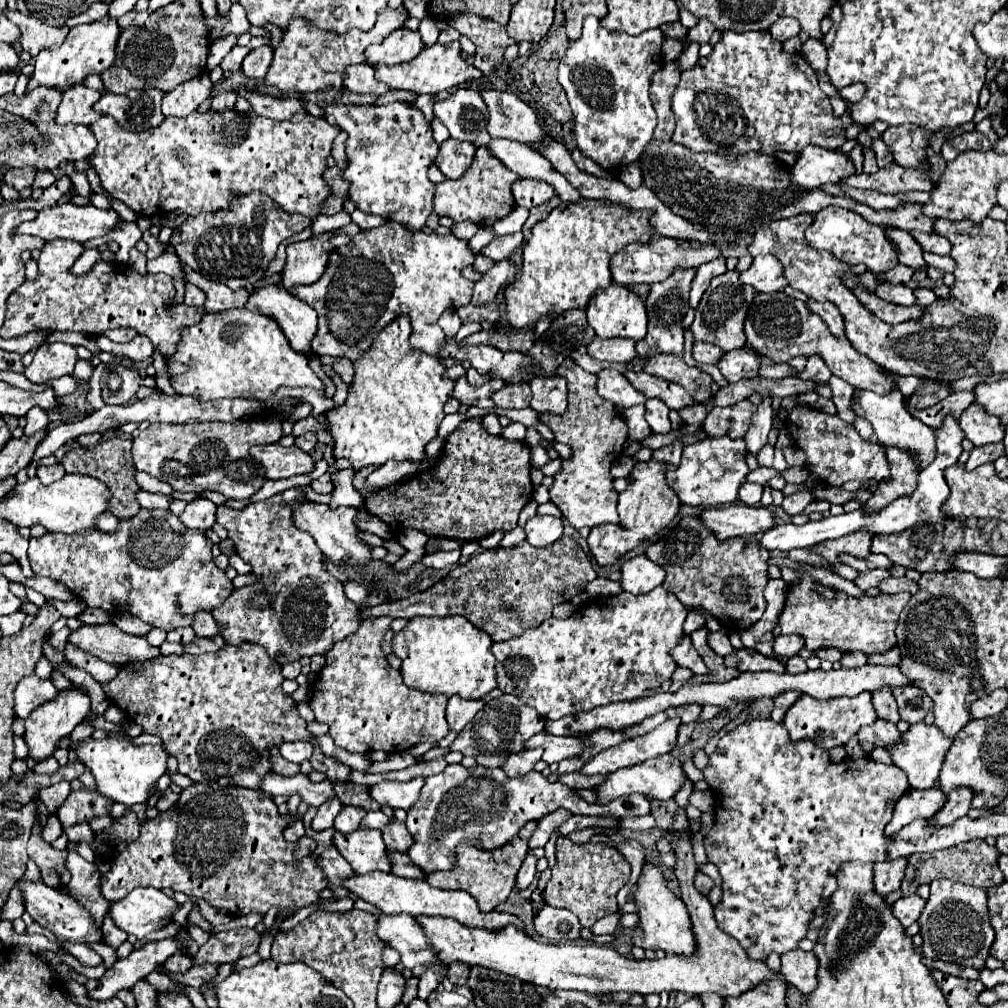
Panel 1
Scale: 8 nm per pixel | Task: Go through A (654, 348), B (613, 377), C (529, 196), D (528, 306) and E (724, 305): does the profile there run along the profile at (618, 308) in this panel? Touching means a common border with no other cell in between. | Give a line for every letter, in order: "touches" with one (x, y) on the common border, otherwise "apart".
A: touches (646, 321)
B: apart
C: apart
D: touches (598, 291)
E: apart

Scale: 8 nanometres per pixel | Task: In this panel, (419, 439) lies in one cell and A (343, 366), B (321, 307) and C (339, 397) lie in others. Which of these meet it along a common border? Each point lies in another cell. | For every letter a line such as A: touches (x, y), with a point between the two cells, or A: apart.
A: touches (353, 375)
B: touches (408, 339)
C: touches (345, 399)

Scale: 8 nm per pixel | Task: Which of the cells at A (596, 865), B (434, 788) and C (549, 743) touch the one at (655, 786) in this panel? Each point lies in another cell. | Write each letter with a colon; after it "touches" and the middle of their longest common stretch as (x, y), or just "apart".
A: apart
B: touches (622, 796)
C: apart

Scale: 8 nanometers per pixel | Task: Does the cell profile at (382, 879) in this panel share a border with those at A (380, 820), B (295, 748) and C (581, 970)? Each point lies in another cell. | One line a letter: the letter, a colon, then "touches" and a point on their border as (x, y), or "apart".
A: apart
B: apart
C: touches (469, 927)

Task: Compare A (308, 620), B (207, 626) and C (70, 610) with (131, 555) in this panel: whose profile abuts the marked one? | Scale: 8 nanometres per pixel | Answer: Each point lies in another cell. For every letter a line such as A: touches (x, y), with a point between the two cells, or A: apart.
A: touches (224, 600)
B: touches (198, 612)
C: touches (81, 600)

